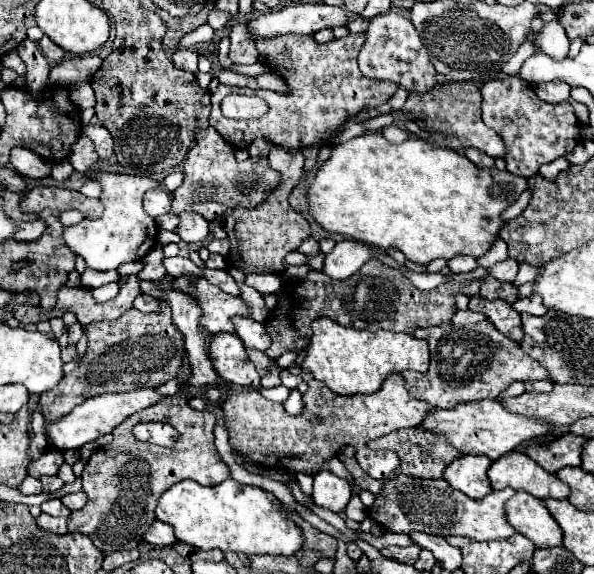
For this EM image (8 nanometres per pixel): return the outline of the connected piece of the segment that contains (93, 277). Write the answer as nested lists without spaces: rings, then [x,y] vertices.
[[[86,268],[84,273],[81,275],[81,284],[84,286],[90,286],[91,289],[94,289],[111,282],[118,282],[119,279],[120,275],[117,269],[100,272]]]

